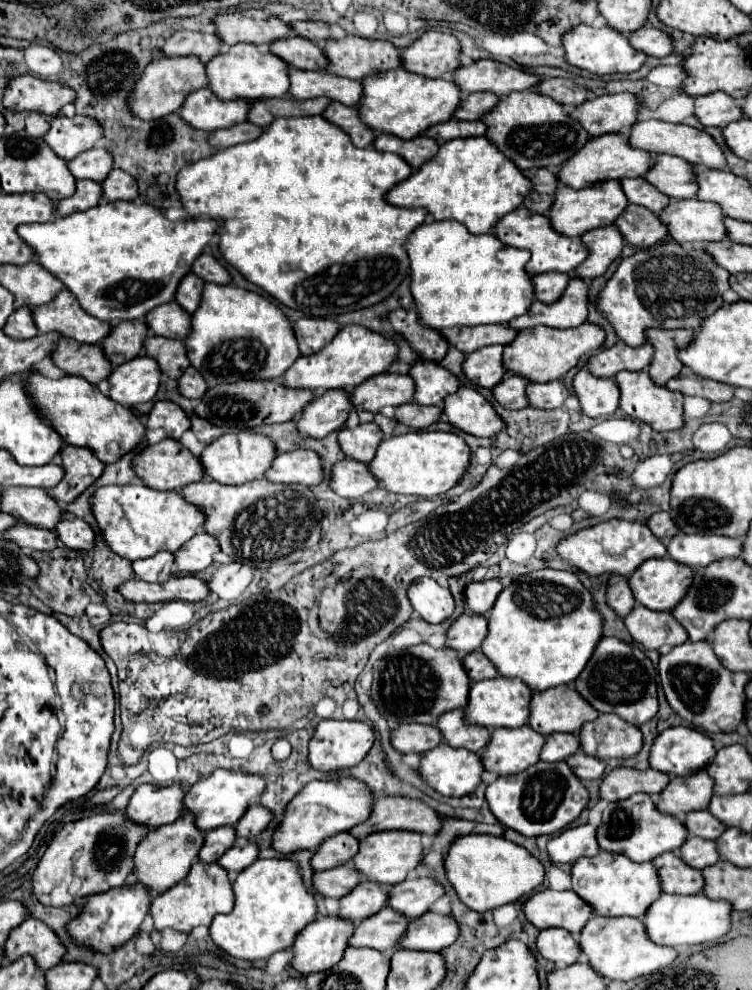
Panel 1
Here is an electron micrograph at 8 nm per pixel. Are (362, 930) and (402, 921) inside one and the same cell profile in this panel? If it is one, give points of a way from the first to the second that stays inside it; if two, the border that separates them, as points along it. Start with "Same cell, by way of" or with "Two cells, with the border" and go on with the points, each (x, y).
Same cell, by way of (402, 925)

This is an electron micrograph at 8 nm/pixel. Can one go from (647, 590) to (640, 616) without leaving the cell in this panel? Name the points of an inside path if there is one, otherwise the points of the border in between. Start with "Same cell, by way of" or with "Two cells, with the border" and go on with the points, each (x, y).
Two cells, with the border (637, 604), (643, 605), (648, 609), (653, 609), (654, 611), (672, 612)

